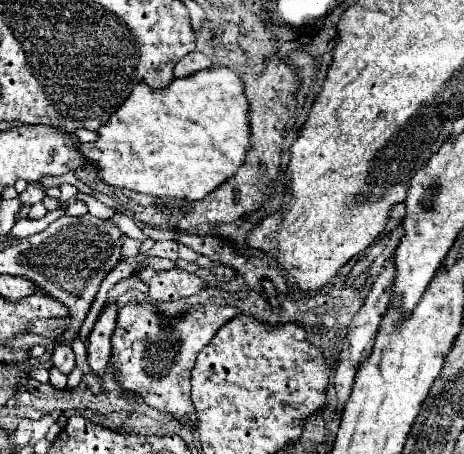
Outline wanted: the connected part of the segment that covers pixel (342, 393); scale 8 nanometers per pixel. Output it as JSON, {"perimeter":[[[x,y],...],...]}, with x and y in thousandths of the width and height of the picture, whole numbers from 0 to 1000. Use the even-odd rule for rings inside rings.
{"perimeter":[[[836,570],[828,579],[828,593],[819,601],[819,610],[806,619],[780,681],[763,694],[754,720],[750,720],[750,733],[741,742],[741,760],[737,760],[737,778],[733,778],[733,791],[728,791],[728,808],[724,808],[724,826],[720,826],[720,852],[724,852],[724,874],[728,874],[728,910],[737,910],[737,896],[750,888],[754,879],[754,866],[759,866],[759,848],[763,848],[763,826],[776,808],[776,800],[784,791],[793,791],[793,782],[802,778],[802,764],[806,764],[806,747],[810,747],[810,733],[815,733],[815,720],[819,720],[819,707],[823,707],[823,689],[832,689],[836,681],[836,667],[841,667],[841,637],[845,637],[845,615],[849,615],[849,584],[845,584],[845,570]]]}

